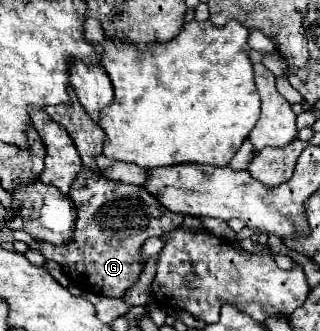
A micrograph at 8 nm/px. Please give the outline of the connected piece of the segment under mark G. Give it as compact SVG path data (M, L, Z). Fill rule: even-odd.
M82 167L78 171L76 181L72 183L68 195L70 195L70 199L76 207L76 217L78 217L76 225L74 225L74 231L72 231L72 239L64 245L52 245L52 243L46 243L42 239L36 239L36 241L40 245L40 253L44 255L44 259L56 261L74 285L78 285L86 291L92 291L96 295L122 297L126 293L126 289L130 289L134 285L134 281L138 279L138 275L142 273L142 267L144 267L142 245L144 245L144 241L150 239L150 237L170 233L172 229L180 227L180 223L184 219L184 215L164 209L164 205L160 205L144 187L108 181L106 177L94 173L88 167ZM80 255L88 255L88 257L80 263ZM80 275L84 275L84 279L88 279L84 285L80 283Z

